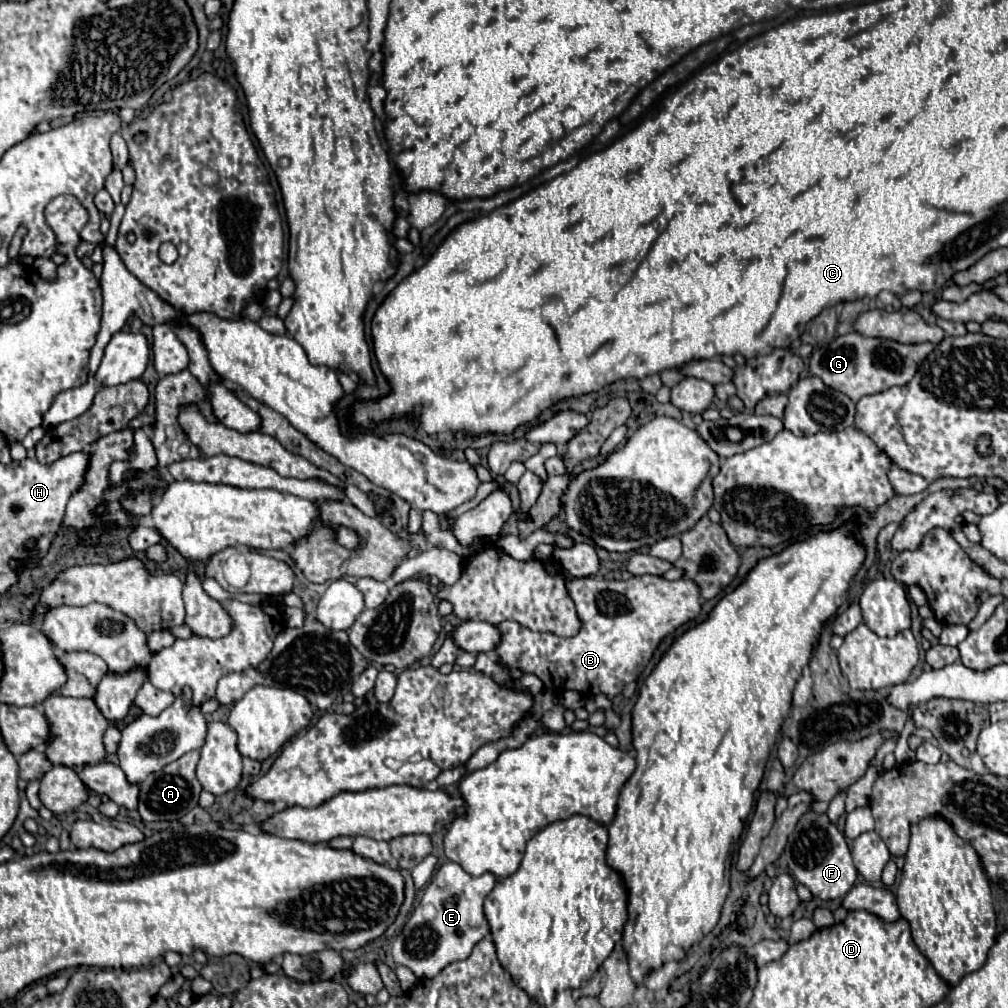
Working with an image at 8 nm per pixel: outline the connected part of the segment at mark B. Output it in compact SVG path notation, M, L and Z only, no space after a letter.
M633 575L627 581L607 581L603 577L569 579L567 589L577 605L581 631L575 637L531 631L515 621L499 623L503 633L495 655L509 667L537 675L545 689L575 689L583 697L605 693L613 699L623 687L635 681L651 661L659 643L677 627L693 621L701 613L699 587L691 579L667 581L657 575Z

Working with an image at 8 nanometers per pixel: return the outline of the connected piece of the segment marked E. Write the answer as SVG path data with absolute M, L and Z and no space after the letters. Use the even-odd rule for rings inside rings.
M447 861L439 867L437 877L431 879L423 891L421 901L415 905L409 921L399 937L393 941L393 961L415 973L417 979L431 979L455 961L463 961L471 955L473 947L489 935L489 923L483 915L483 899L495 887L491 873L471 877L459 867L459 863ZM403 937L403 939L401 939Z

